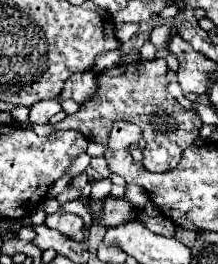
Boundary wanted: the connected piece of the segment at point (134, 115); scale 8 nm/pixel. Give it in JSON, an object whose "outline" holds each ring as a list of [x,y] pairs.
{"outline":[[[153,59],[153,61],[137,61],[127,65],[115,65],[107,71],[99,73],[99,89],[97,95],[83,103],[77,113],[69,115],[65,121],[59,123],[61,129],[77,129],[81,131],[89,141],[107,145],[109,133],[113,123],[117,121],[129,121],[141,127],[143,139],[145,139],[145,159],[143,165],[149,171],[165,173],[177,167],[183,149],[193,145],[193,139],[197,139],[197,131],[201,125],[201,119],[193,109],[181,107],[165,89],[169,83],[165,79],[167,73],[167,61],[165,59]]]}

